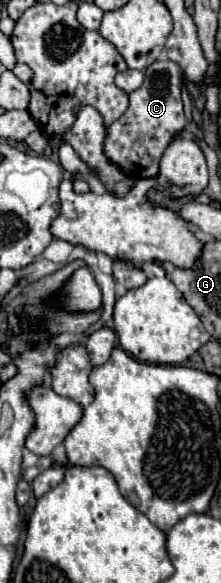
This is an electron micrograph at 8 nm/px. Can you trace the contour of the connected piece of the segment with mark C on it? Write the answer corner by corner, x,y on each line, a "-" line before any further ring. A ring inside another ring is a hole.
156,60
146,68
144,84
130,92
128,110
108,126
108,136
104,144
106,156
122,168
124,174
138,178
158,176
158,160
164,148
178,136
178,132
186,126
182,100
180,100
180,86
184,74
172,60

